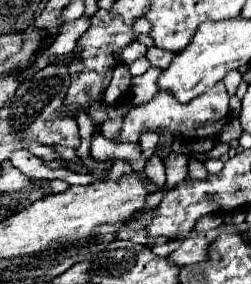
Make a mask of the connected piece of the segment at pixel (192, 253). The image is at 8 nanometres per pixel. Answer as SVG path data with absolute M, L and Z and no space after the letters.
M185 238L181 248L175 250L169 258L179 264L179 266L187 266L187 264L197 264L203 262L207 258L207 250L209 250L209 240L207 238Z

